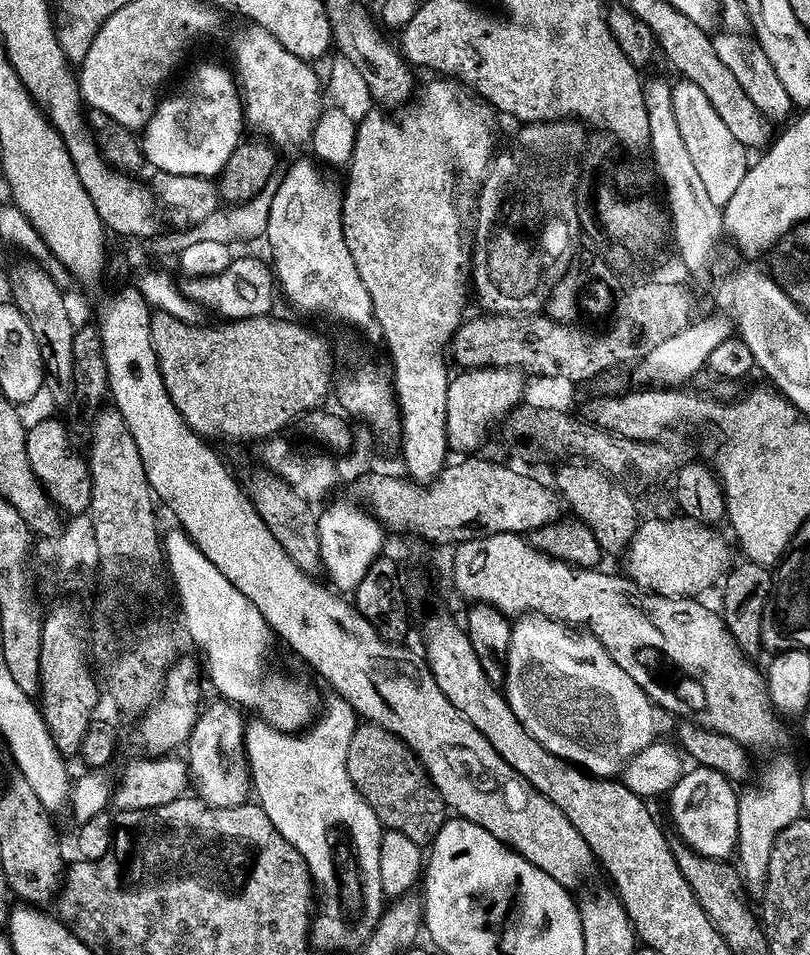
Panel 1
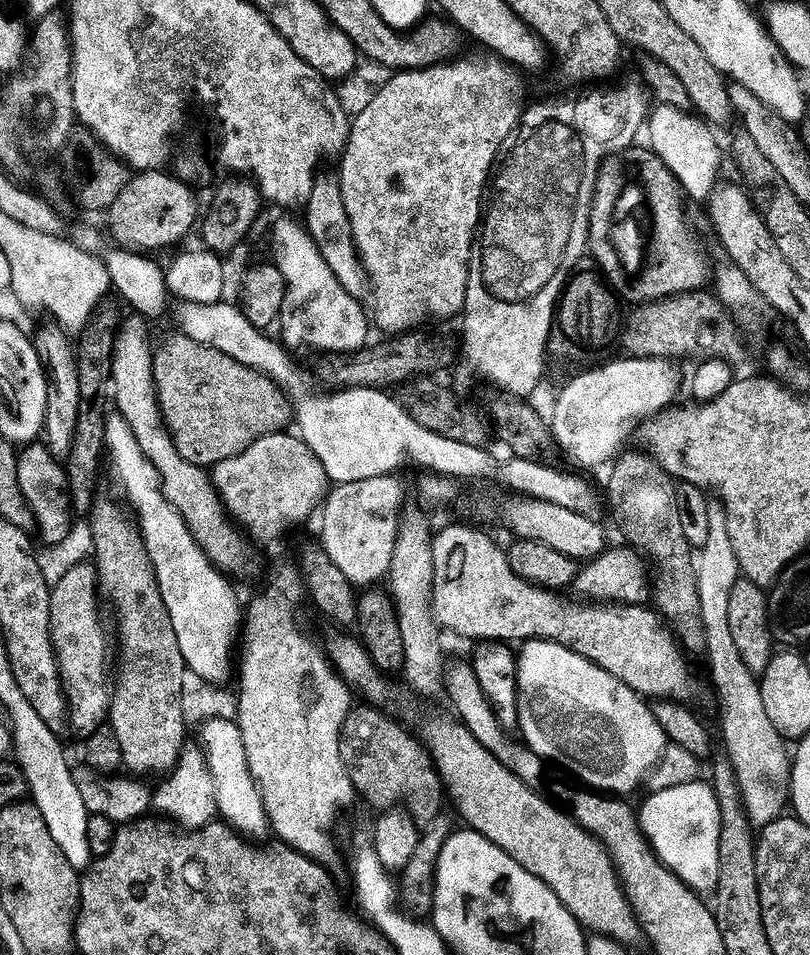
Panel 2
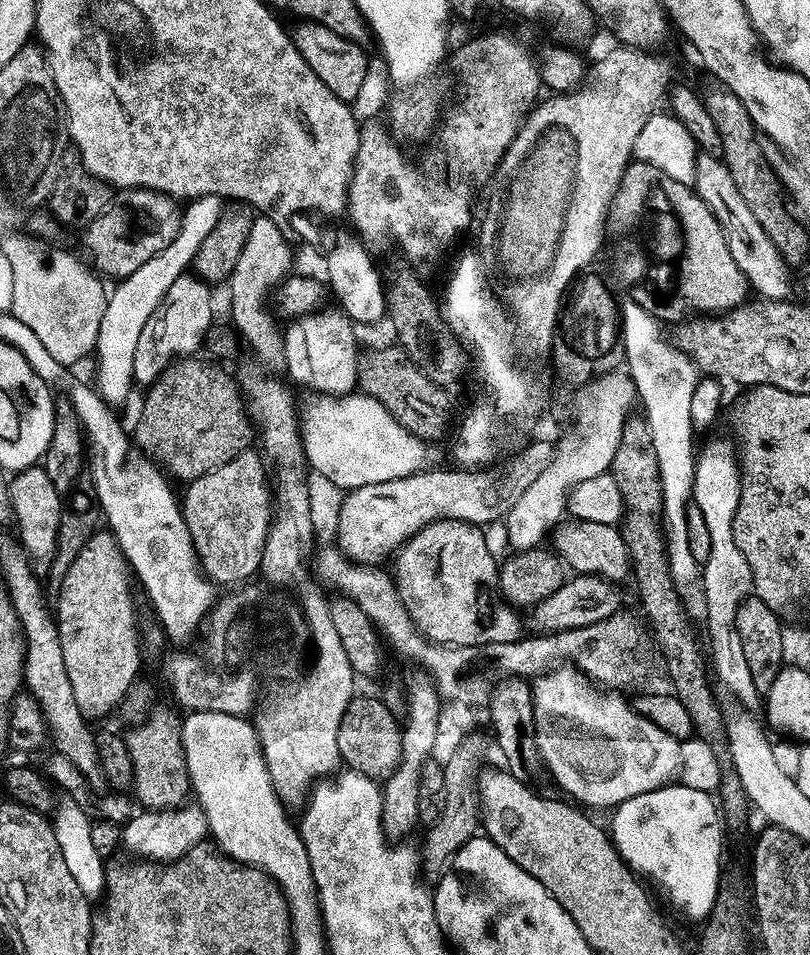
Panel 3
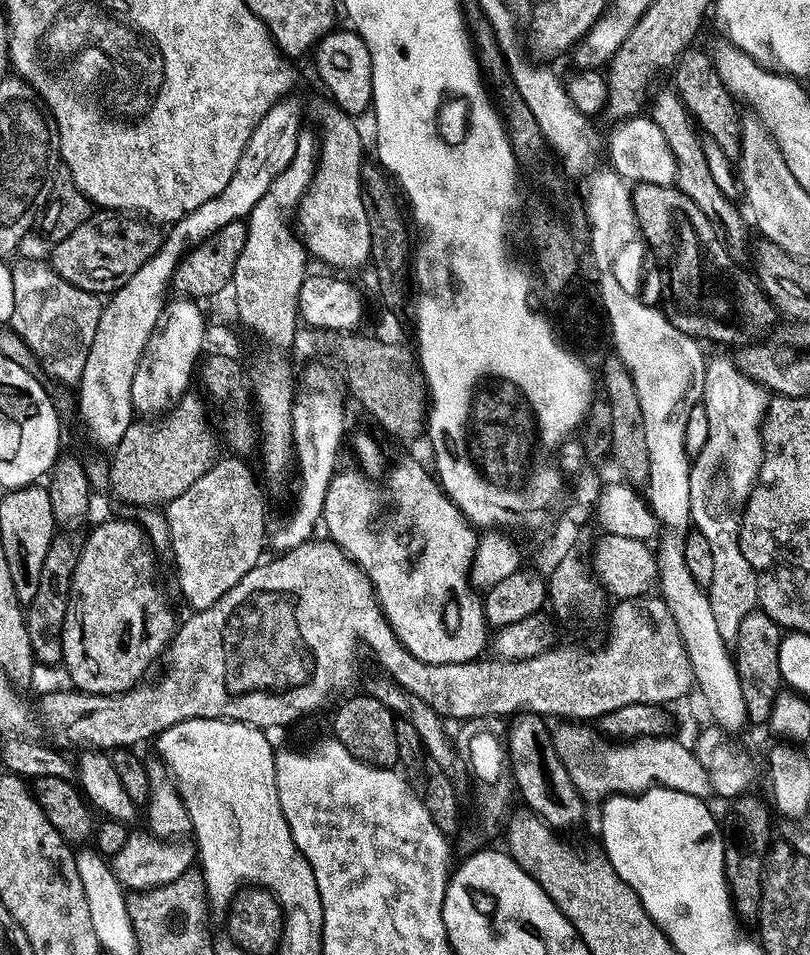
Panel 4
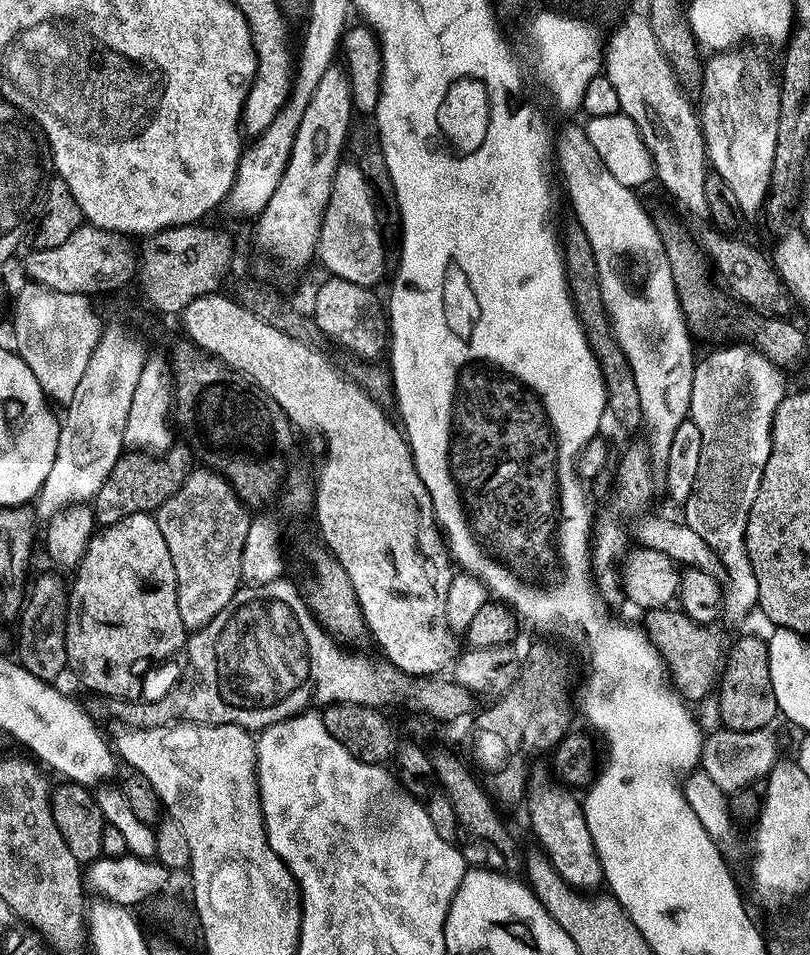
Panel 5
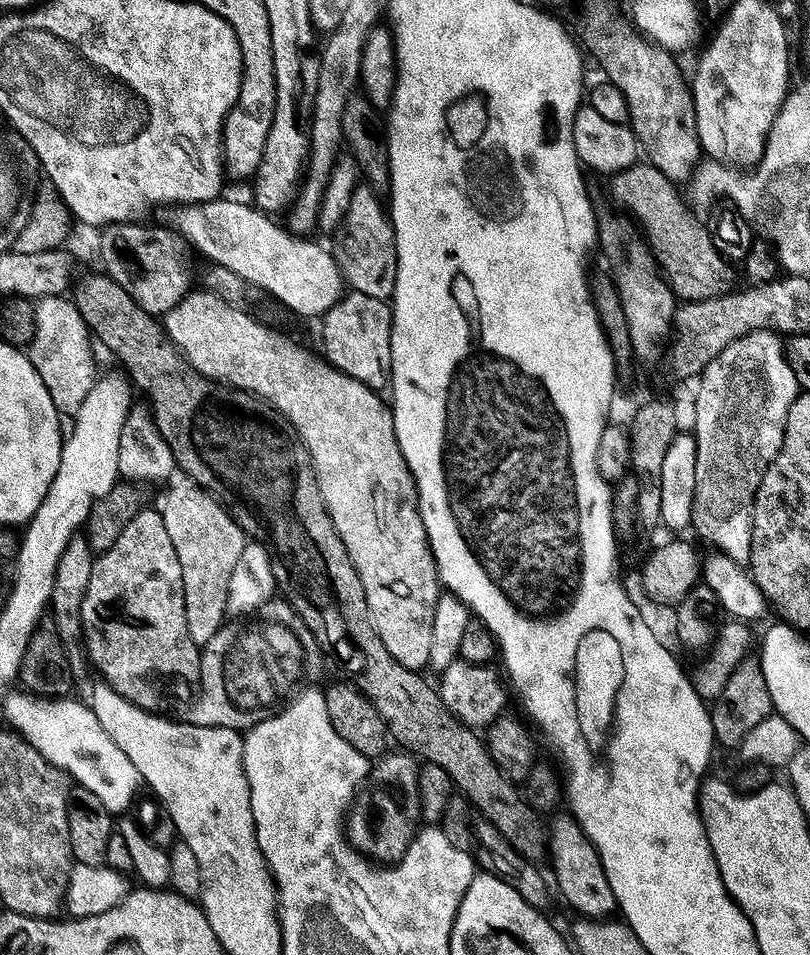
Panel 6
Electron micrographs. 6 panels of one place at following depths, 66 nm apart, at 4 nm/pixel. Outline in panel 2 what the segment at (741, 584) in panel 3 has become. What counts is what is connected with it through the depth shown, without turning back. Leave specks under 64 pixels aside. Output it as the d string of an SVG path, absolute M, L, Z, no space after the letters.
M709 503L709 537L706 544L698 549L698 563L695 567L701 620L707 642L705 653L720 702L722 748L735 770L747 820L752 827L761 828L783 813L779 788L791 777L792 756L789 748L786 748L787 741L766 714L757 677L747 670L738 655L734 638L730 638L727 605L730 603L730 590L741 575L741 570L734 546L730 546L730 534L726 534L724 509L719 503Z

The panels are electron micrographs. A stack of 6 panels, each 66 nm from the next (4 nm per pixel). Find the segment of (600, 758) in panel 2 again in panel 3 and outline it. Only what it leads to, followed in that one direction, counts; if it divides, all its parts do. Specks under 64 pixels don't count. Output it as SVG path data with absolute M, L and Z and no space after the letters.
M574 666L553 667L543 675L537 675L530 685L539 759L544 759L545 766L560 783L561 790L565 792L563 795L573 796L568 798L577 805L585 809L612 810L638 794L652 792L677 779L682 767L681 741L654 726L654 722L639 716L619 691L601 690Z

